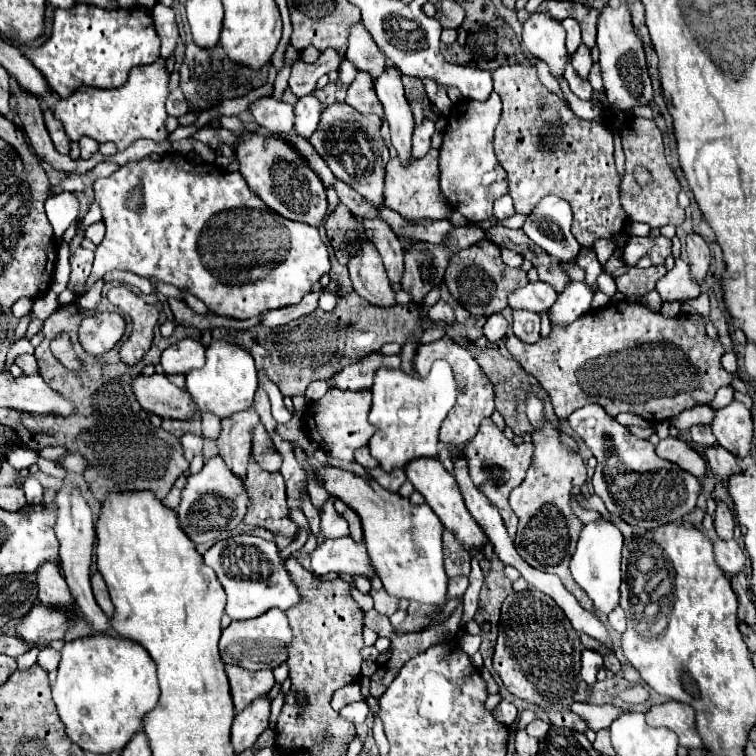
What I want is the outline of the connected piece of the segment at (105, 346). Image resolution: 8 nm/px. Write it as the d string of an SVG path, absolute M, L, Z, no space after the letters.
M94 313L82 319L78 341L90 355L100 355L116 347L126 331L126 319L118 313Z

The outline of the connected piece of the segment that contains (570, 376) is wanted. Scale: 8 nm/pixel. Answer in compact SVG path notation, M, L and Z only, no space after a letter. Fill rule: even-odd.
M710 293L710 317L692 321L684 315L674 319L664 317L662 313L654 313L642 303L618 301L610 303L604 309L590 311L578 317L574 323L566 327L552 327L550 337L540 339L536 343L524 343L514 335L508 337L510 355L522 365L526 373L536 377L540 385L548 391L554 411L560 419L568 419L568 415L588 403L598 403L610 417L616 417L622 411L644 417L646 421L666 421L668 417L676 417L680 411L710 403L716 391L724 385L730 385L732 375L726 373L720 365L720 357L724 351L732 351L734 345L728 335L728 325L724 311L720 309L716 297ZM712 321L718 329L720 339L714 341L706 335L704 325Z

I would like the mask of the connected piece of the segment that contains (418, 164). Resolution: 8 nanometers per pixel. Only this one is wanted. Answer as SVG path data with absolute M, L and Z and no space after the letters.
M430 149L424 159L414 159L410 167L402 167L398 159L390 159L386 165L386 189L384 189L384 205L400 213L408 223L424 221L424 219L446 219L450 207L438 187L438 149Z

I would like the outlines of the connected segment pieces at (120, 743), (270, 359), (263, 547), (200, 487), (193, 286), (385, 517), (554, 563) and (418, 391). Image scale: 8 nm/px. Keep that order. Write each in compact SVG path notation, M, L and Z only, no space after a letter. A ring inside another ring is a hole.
M100 633L64 645L52 697L66 735L80 749L98 755L122 751L140 731L144 715L156 707L158 695L156 667L144 647Z
M348 293L344 297L338 297L338 305L332 313L326 313L322 309L316 309L314 313L306 315L302 323L294 323L288 327L280 329L270 329L270 327L256 327L250 331L232 331L232 329L208 329L208 331L198 331L198 329L186 329L186 327L176 327L176 333L168 339L160 335L160 325L154 329L154 341L150 351L144 355L144 359L160 359L162 351L170 347L170 343L176 343L180 339L196 339L204 347L210 345L214 339L226 339L232 343L238 343L242 349L246 349L258 369L266 371L266 377L278 385L280 393L284 397L296 397L304 395L306 387L314 381L324 381L342 371L342 367L356 363L358 359L364 359L366 355L380 351L384 343L398 341L400 345L406 341L408 335L422 335L420 327L420 317L422 313L416 307L374 307L366 299L362 299L358 293Z
M252 535L230 537L210 547L204 553L204 563L216 571L216 577L228 595L226 613L232 619L254 619L254 615L262 615L272 607L286 611L298 603L298 591L280 563L280 553L274 541Z
M214 457L198 475L188 477L176 515L180 529L192 543L214 543L230 533L242 521L242 515L246 515L246 487L226 463L222 463L222 457Z
M166 155L162 161L152 161L150 157L138 161L138 163L126 163L124 167L120 167L116 173L112 173L108 179L98 179L94 183L94 197L102 209L102 221L106 225L106 237L104 241L96 247L96 259L94 259L94 267L92 273L84 285L85 290L82 295L85 295L88 290L98 281L102 279L104 273L112 271L112 269L122 269L122 271L132 271L136 275L142 275L146 279L154 279L156 283L168 283L178 287L180 291L188 291L190 295L198 297L200 301L206 303L206 307L216 313L216 315L224 315L224 317L232 317L232 319L248 319L248 317L256 317L264 311L272 311L272 309L282 309L288 305L298 303L306 293L310 293L310 287L324 275L330 271L330 259L328 259L328 249L324 245L324 241L318 235L318 229L306 223L298 223L298 221L290 221L280 217L278 213L274 213L272 209L268 209L262 199L250 191L250 187L246 185L246 179L240 173L230 173L225 171L213 163L204 163L204 165L192 165L186 157L180 155ZM142 185L142 193L144 193L144 211L142 213L132 213L128 211L122 203L128 197L128 193L132 191L132 187ZM242 253L260 253L254 257L252 263L242 263Z
M306 457L306 463L312 471L314 481L322 481L324 489L332 497L344 501L358 513L364 529L364 543L368 547L368 555L378 571L378 577L384 583L384 589L398 599L430 605L444 603L450 581L442 561L444 527L436 513L430 509L430 505L412 505L410 499L384 489L374 479L360 477L332 465L324 465L314 457Z
M528 395L526 413L528 413L530 423L536 429L532 433L536 451L534 451L534 463L530 465L526 479L520 483L518 489L510 493L510 505L520 519L514 547L528 565L540 571L558 575L564 587L578 599L578 603L586 611L594 611L590 597L586 595L582 587L578 587L578 583L572 579L570 569L568 569L570 557L574 555L574 547L578 541L578 533L582 529L582 521L578 521L578 517L574 515L570 507L570 491L574 485L586 483L586 465L578 453L568 453L560 445L560 439L558 439L560 431L554 429L548 421L544 421L542 401L538 397Z
M436 361L428 379L408 375L402 369L380 369L374 377L372 393L370 423L376 427L376 433L372 435L368 449L370 455L378 459L380 469L390 473L392 469L404 469L418 457L438 457L438 431L458 395L448 363Z

